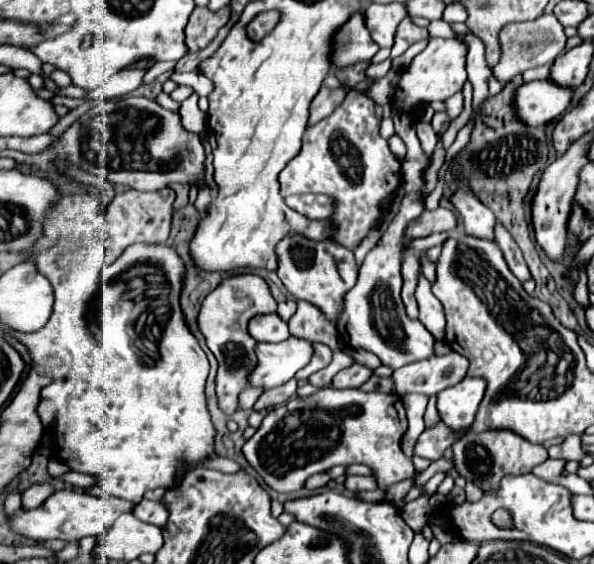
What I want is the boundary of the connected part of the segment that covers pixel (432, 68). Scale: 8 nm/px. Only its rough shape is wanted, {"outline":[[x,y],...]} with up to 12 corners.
{"outline":[[429,39],[399,75],[401,111],[443,101],[467,81],[467,45]]}

